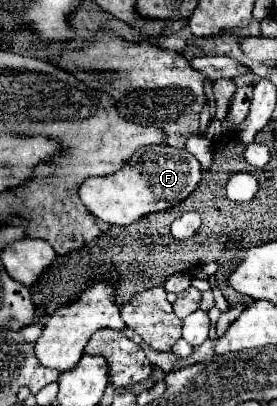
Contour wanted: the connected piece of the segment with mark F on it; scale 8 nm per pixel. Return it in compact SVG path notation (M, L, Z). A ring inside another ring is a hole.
M169 145L145 147L139 151L139 155L133 155L127 167L119 169L115 175L87 179L79 189L79 197L83 205L91 209L93 215L101 221L107 221L111 225L131 225L149 213L175 207L197 189L199 181L201 165L189 151Z

